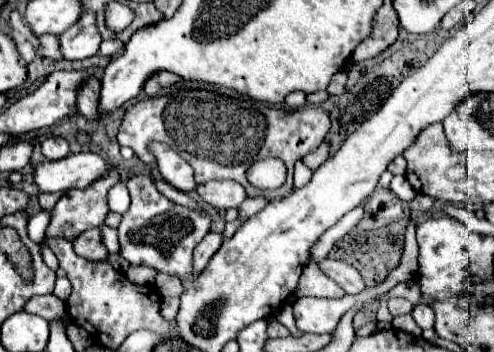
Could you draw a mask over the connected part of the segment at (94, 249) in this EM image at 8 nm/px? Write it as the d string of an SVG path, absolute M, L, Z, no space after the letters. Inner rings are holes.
M92 228L92 230L84 232L78 240L76 240L76 244L74 244L74 250L76 250L78 256L90 258L90 260L104 260L104 258L108 256L108 250L106 250L106 246L102 244L100 230L98 230L98 228ZM78 240L82 240L82 244L80 244Z

